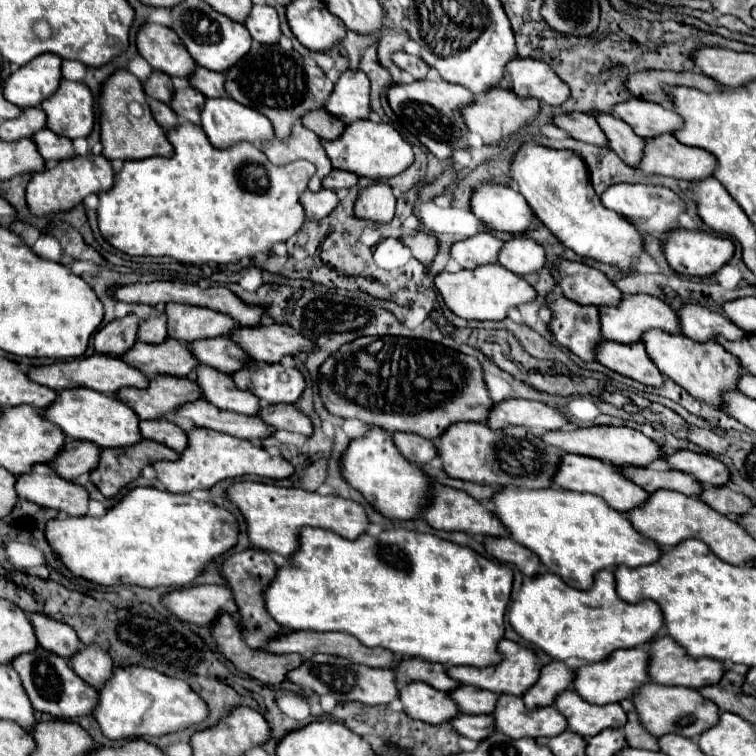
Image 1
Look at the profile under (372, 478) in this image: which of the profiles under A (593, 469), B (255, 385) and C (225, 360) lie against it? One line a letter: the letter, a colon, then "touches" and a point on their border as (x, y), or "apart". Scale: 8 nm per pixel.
A: apart
B: apart
C: apart

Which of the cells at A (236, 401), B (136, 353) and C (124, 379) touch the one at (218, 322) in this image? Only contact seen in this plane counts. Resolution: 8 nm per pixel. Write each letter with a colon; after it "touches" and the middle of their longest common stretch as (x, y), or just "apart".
A: apart
B: touches (179, 340)
C: apart

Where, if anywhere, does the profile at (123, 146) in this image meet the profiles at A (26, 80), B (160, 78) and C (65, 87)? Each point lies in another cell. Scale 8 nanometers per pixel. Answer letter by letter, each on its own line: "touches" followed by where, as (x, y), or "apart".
A: apart
B: touches (143, 90)
C: touches (96, 108)

